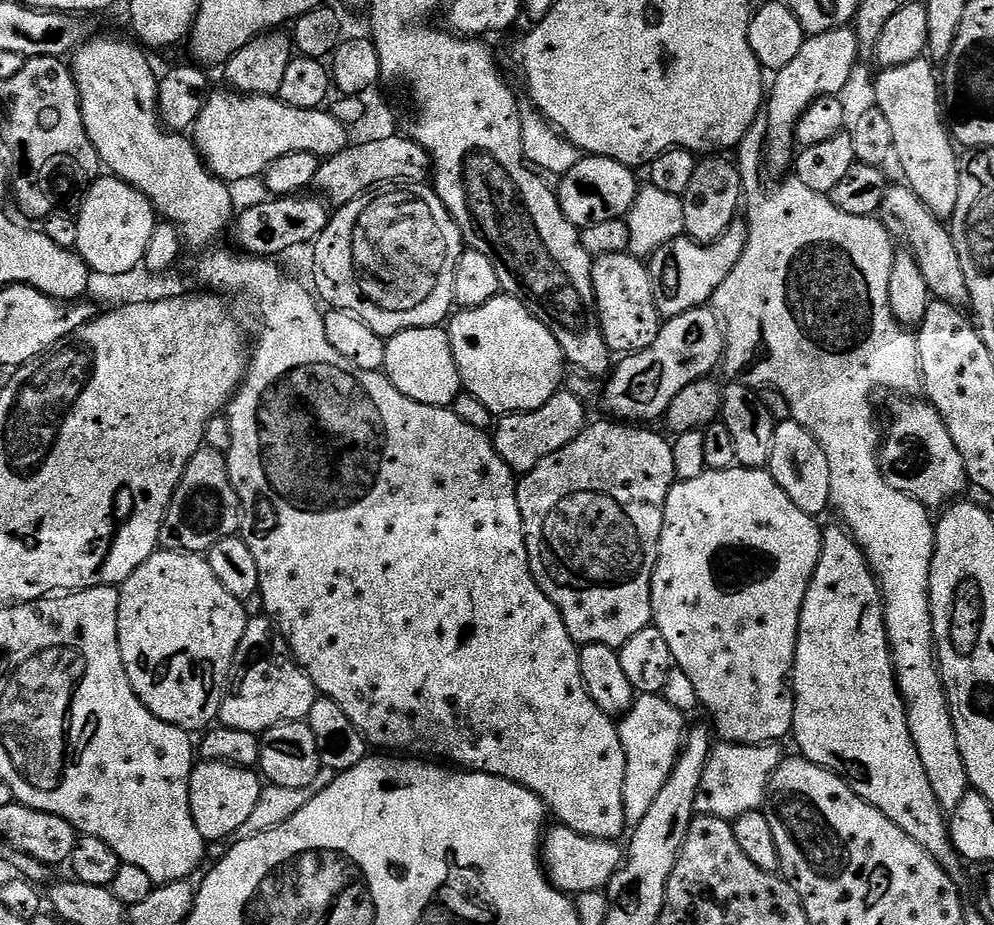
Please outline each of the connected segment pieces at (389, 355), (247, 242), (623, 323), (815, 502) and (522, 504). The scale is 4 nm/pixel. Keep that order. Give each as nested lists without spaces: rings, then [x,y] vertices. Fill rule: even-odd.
[[[440,326],[411,328],[396,336],[387,337],[383,371],[389,382],[402,394],[406,394],[406,398],[414,398],[414,402],[422,402],[426,406],[447,408],[462,391],[460,371],[454,362],[450,338]]]
[[[293,194],[279,198],[268,198],[265,204],[252,204],[234,220],[239,251],[257,258],[280,258],[291,248],[311,245],[326,230],[330,219],[330,208],[319,195]]]
[[[629,251],[622,254],[606,254],[598,256],[592,262],[592,281],[596,291],[596,312],[600,316],[602,334],[606,338],[606,346],[613,354],[631,354],[646,350],[660,333],[662,317],[654,298],[654,282],[648,273],[648,265],[643,259],[632,256]]]
[[[785,418],[777,423],[774,434],[774,450],[770,454],[767,470],[772,473],[774,482],[778,482],[778,486],[782,486],[786,498],[790,498],[790,502],[794,502],[794,506],[798,506],[798,510],[802,510],[813,518],[820,518],[824,511],[829,511],[832,503],[830,498],[830,462],[826,462],[824,448],[816,441],[814,434],[810,434],[810,430],[806,430],[796,420]]]
[[[611,419],[589,423],[570,442],[570,446],[562,446],[558,454],[550,454],[550,458],[542,458],[534,470],[523,473],[516,485],[516,497],[518,498],[518,510],[522,514],[522,526],[524,527],[524,541],[528,551],[530,570],[538,582],[538,586],[554,602],[558,614],[562,614],[562,622],[566,622],[566,630],[570,638],[577,645],[601,644],[619,650],[638,630],[649,627],[652,619],[652,579],[660,553],[660,539],[662,538],[662,526],[664,525],[664,503],[670,494],[672,485],[677,483],[674,474],[674,454],[672,445],[666,439],[663,440],[656,432],[651,432],[648,426],[629,426],[624,422],[613,422]]]

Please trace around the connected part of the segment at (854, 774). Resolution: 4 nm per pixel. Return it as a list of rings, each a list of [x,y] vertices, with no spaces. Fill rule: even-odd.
[[[837,526],[837,528],[825,527],[823,529],[822,550],[818,558],[818,566],[814,570],[814,578],[810,582],[810,586],[806,590],[806,598],[802,602],[796,657],[794,658],[790,683],[792,685],[792,694],[796,698],[794,722],[792,723],[790,736],[791,739],[796,739],[796,744],[800,747],[799,755],[803,759],[814,762],[818,766],[822,766],[842,777],[850,786],[850,790],[854,790],[854,794],[858,794],[867,804],[874,806],[886,818],[890,818],[890,822],[894,822],[894,826],[898,826],[898,830],[902,830],[910,838],[914,838],[914,842],[918,842],[918,846],[922,846],[928,851],[936,859],[938,866],[942,866],[942,870],[946,870],[946,874],[950,879],[957,882],[963,881],[964,868],[966,869],[965,861],[961,860],[959,854],[956,853],[955,846],[952,844],[952,835],[948,829],[949,817],[946,815],[944,807],[938,802],[938,798],[934,798],[930,778],[926,778],[926,766],[922,766],[922,758],[918,758],[918,746],[914,746],[914,738],[910,734],[908,713],[904,706],[900,687],[896,681],[896,667],[892,665],[892,651],[888,645],[886,622],[884,621],[884,595],[880,593],[880,584],[877,582],[872,568],[868,565],[868,559],[864,557],[864,552],[856,545],[856,539],[853,538],[851,532],[843,526]]]

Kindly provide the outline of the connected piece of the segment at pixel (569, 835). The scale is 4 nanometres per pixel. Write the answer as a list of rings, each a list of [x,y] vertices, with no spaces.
[[[557,823],[555,827],[547,829],[546,847],[542,852],[542,863],[552,885],[559,892],[569,894],[607,889],[607,884],[611,885],[615,881],[616,873],[620,871],[626,859],[621,845],[611,840],[591,840],[589,836],[578,834],[562,823]]]

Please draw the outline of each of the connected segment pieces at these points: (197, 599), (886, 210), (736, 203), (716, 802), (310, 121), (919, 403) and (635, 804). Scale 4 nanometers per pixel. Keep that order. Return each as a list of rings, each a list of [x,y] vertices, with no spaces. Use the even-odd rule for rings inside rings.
[[[158,550],[126,582],[119,585],[120,605],[118,606],[118,646],[122,654],[122,662],[126,666],[126,674],[130,678],[130,686],[134,686],[134,694],[146,705],[147,708],[162,722],[170,722],[174,726],[184,729],[189,734],[199,733],[207,729],[219,717],[220,707],[230,687],[230,677],[233,667],[237,661],[236,651],[238,642],[242,642],[242,634],[246,630],[249,617],[244,613],[244,606],[241,601],[234,598],[222,587],[222,582],[214,578],[214,570],[210,570],[207,559],[203,555],[194,552],[173,552],[171,550]]]
[[[907,186],[889,187],[886,198],[878,213],[888,233],[897,241],[900,240],[905,249],[911,252],[922,270],[922,278],[926,278],[929,293],[935,299],[946,302],[950,306],[964,310],[971,305],[970,290],[966,286],[966,274],[962,271],[962,261],[958,259],[958,250],[954,250],[954,238],[949,225],[939,220],[932,211],[921,202],[918,194],[914,194]]]
[[[704,158],[699,161],[694,170],[694,179],[685,190],[682,197],[685,206],[685,228],[684,231],[691,239],[700,244],[712,244],[718,238],[726,234],[726,230],[731,226],[732,221],[737,219],[739,210],[742,208],[742,197],[745,195],[744,179],[740,177],[740,170],[735,163],[728,158]]]
[[[715,743],[706,771],[702,774],[702,783],[696,791],[695,806],[697,813],[703,816],[722,817],[732,821],[744,813],[757,811],[767,799],[770,778],[784,759],[777,745],[745,745]]]
[[[223,90],[224,92],[213,91],[211,95],[204,101],[204,109],[202,110],[200,117],[197,118],[194,125],[194,143],[197,149],[199,149],[201,155],[204,157],[205,163],[208,168],[211,169],[216,176],[219,176],[221,180],[225,182],[233,182],[232,180],[252,180],[255,178],[263,177],[274,162],[278,162],[278,158],[282,158],[286,154],[291,152],[305,152],[306,154],[314,154],[321,158],[327,158],[330,156],[337,156],[344,148],[349,147],[350,139],[348,140],[349,129],[342,122],[338,122],[338,118],[332,116],[331,111],[325,110],[323,107],[312,109],[296,109],[290,105],[285,104],[283,100],[274,96],[245,96],[235,90]]]
[[[904,398],[892,408],[892,425],[880,445],[880,473],[902,494],[914,498],[929,510],[940,510],[955,501],[969,487],[962,454],[950,438],[938,410],[924,398]]]
[[[637,695],[636,702],[629,712],[625,712],[619,721],[620,741],[626,754],[626,778],[622,782],[622,802],[624,818],[629,825],[635,826],[646,818],[654,798],[658,798],[662,786],[666,786],[666,778],[674,770],[676,760],[686,735],[685,713],[674,710],[663,695]]]

